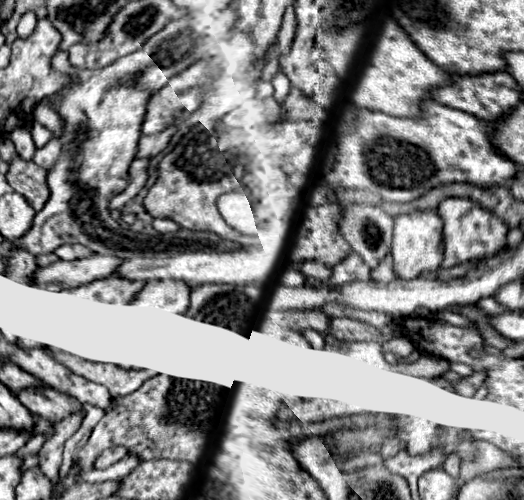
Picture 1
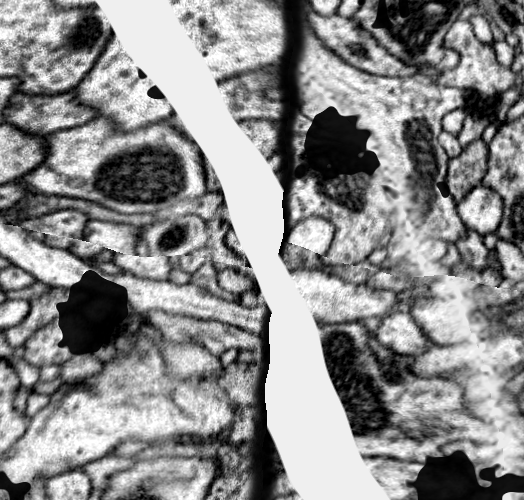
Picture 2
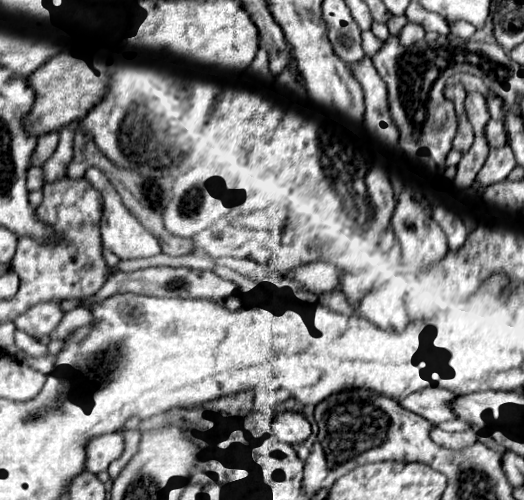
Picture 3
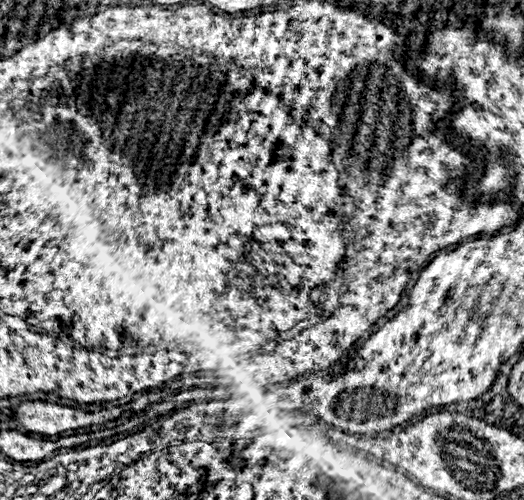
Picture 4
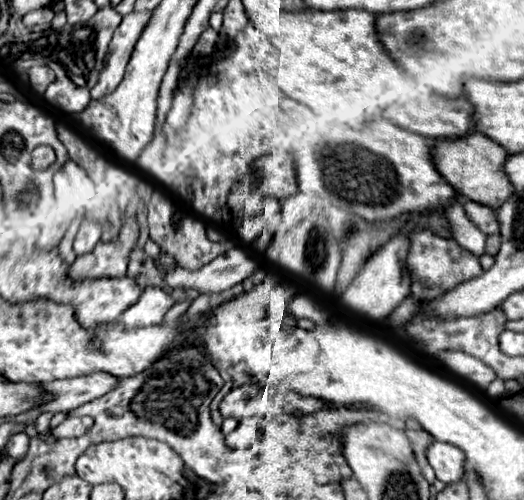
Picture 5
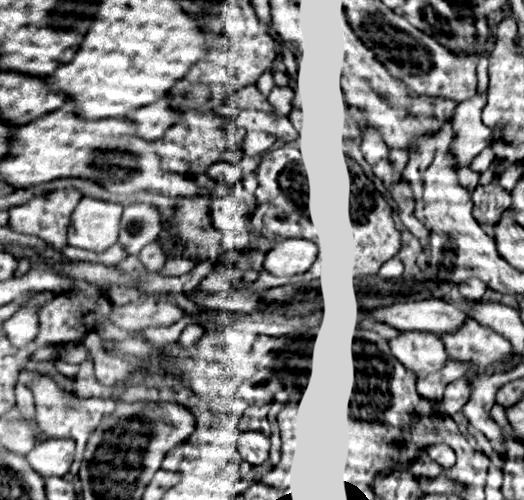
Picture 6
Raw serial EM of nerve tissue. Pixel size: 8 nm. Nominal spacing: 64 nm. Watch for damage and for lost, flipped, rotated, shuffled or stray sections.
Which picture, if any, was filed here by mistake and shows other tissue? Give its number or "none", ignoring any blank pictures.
4

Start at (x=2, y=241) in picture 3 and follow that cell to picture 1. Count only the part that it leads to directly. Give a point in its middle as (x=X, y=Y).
(x=512, y=296)

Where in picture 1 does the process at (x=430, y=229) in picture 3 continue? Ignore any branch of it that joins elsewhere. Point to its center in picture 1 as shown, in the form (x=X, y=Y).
(x=65, y=274)

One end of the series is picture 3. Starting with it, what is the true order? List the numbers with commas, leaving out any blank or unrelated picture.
3, 5, 2, 1, 6

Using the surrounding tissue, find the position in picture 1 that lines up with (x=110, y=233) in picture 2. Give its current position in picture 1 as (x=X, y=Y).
(x=420, y=230)

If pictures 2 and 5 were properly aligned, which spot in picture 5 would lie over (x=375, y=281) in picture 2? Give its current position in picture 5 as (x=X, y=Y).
(x=179, y=264)

